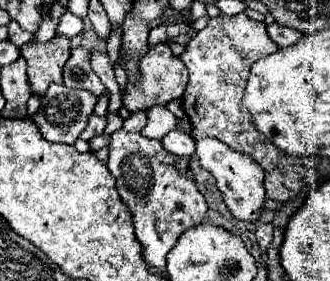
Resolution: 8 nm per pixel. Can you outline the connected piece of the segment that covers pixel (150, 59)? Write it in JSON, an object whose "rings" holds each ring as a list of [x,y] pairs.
{"rings":[[[156,44],[152,46],[140,60],[138,60],[138,76],[136,80],[126,82],[126,90],[122,92],[122,106],[128,112],[140,112],[148,110],[156,104],[166,104],[174,98],[182,98],[186,84],[188,84],[188,70],[184,68],[182,60],[176,58],[168,44]]]}

